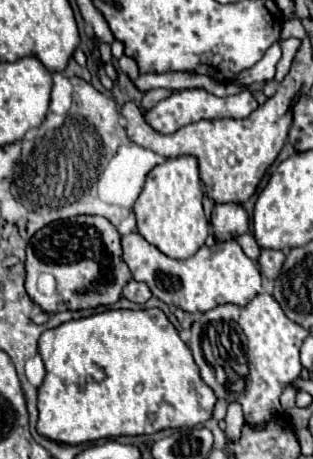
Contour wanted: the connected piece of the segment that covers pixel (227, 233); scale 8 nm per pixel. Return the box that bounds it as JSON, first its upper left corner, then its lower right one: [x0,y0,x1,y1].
[211,204,249,240]

